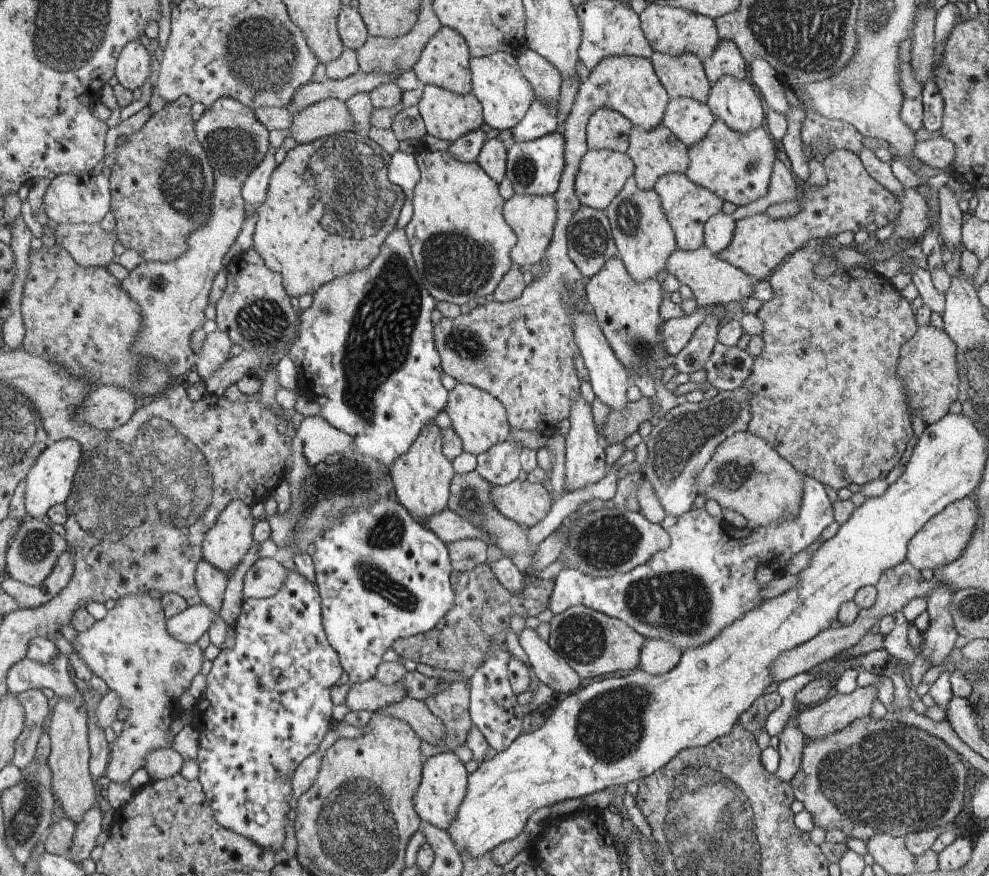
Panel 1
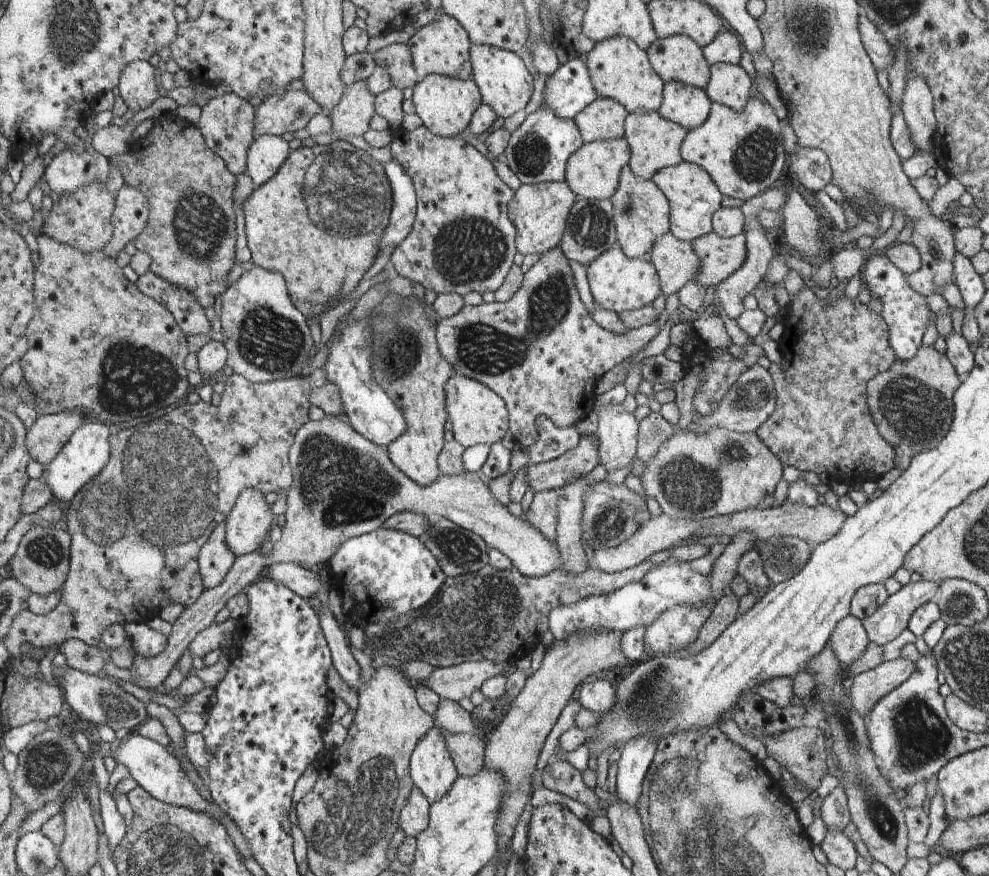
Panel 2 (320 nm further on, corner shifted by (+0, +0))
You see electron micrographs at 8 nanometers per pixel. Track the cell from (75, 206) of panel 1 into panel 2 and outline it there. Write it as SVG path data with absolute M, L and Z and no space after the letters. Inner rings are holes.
M65 148L51 158L44 168L44 177L50 190L61 196L72 193L91 181L105 183L108 160L99 153L74 153Z

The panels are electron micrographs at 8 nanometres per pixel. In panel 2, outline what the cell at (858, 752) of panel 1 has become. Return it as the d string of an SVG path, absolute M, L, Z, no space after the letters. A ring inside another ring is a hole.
M798 727L791 730L781 731L775 738L767 738L765 752L777 764L783 766L789 774L795 779L800 788L807 789L809 792L815 790L819 779L827 774L825 762L829 757L825 756L825 746L822 730L817 727Z

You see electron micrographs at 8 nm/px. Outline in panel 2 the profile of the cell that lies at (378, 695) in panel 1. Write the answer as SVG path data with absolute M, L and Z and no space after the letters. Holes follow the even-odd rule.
M483 659L479 662L462 662L455 666L436 667L426 679L413 684L414 686L423 685L430 688L432 691L435 691L435 694L438 694L441 700L449 699L458 703L462 698L469 698L471 692L477 690L484 680L497 675L507 676L510 672L506 671L506 663L509 665L509 662L494 663L493 661Z

